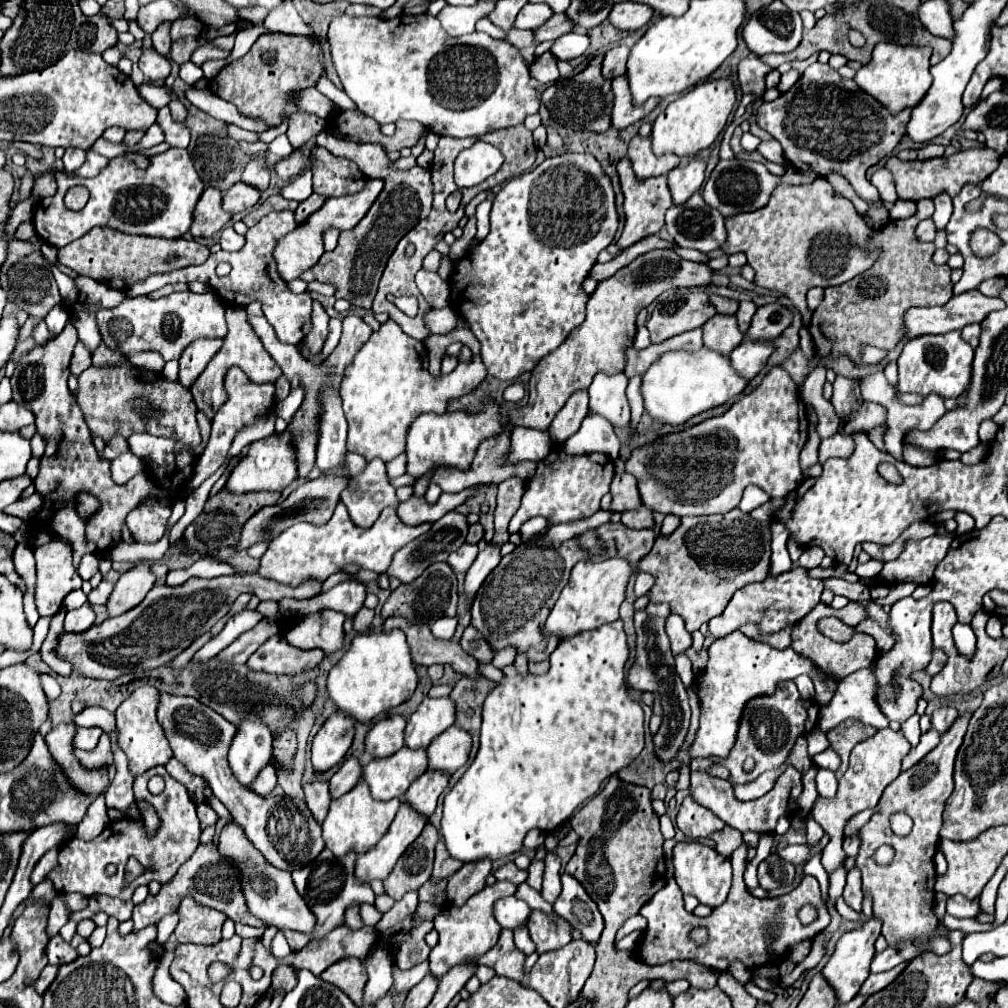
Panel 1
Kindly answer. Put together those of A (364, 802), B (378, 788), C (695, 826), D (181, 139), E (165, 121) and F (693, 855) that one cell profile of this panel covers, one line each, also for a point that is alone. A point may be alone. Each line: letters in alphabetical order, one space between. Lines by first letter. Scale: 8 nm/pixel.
A
B
C
D E
F

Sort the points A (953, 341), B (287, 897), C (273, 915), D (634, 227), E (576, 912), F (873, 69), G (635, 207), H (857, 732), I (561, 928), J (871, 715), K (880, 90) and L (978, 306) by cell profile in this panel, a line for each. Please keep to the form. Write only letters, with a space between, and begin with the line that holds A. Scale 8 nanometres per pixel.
A
B C
D G
E
F K
H
I
J
L

